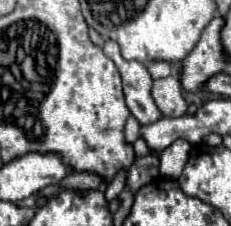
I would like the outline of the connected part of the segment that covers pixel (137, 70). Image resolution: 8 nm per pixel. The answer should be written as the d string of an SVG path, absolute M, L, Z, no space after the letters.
M107 41L103 45L103 53L117 65L117 69L123 77L123 93L125 93L125 101L127 101L131 115L141 125L159 121L163 115L151 97L153 79L151 79L147 67L139 61L123 59L119 53L119 45L115 41Z

